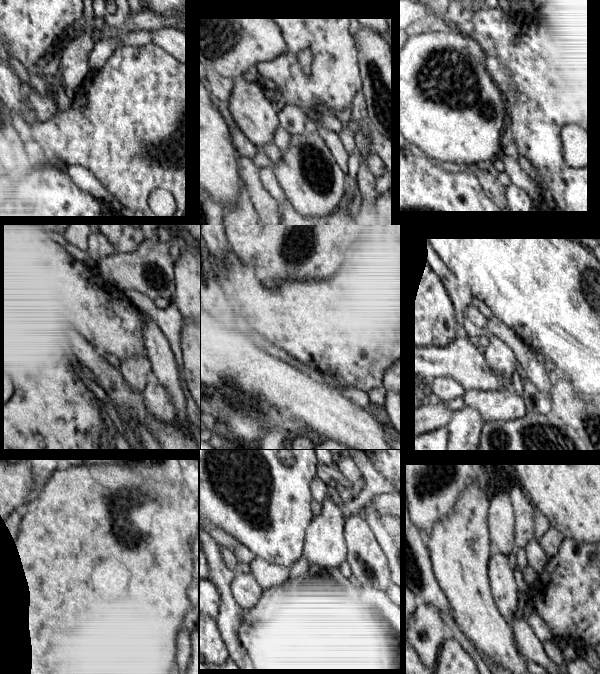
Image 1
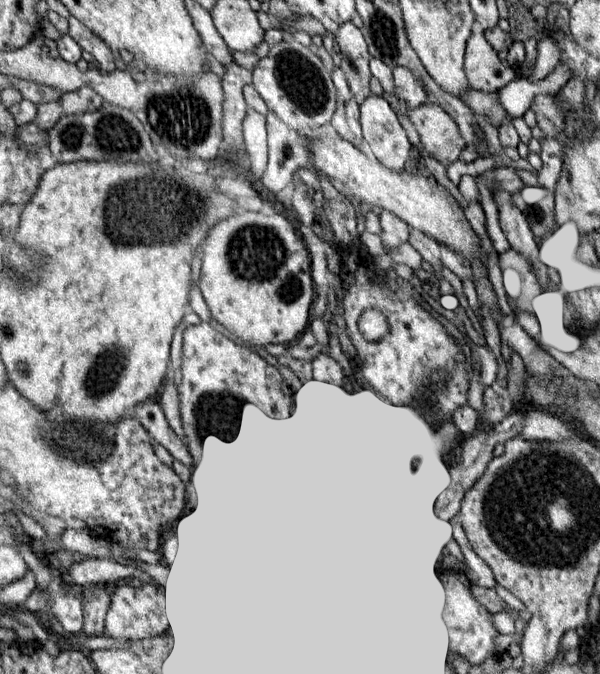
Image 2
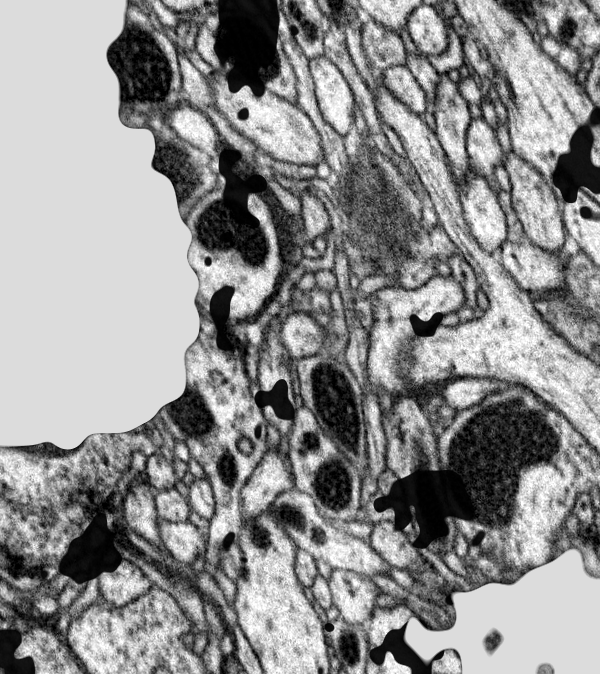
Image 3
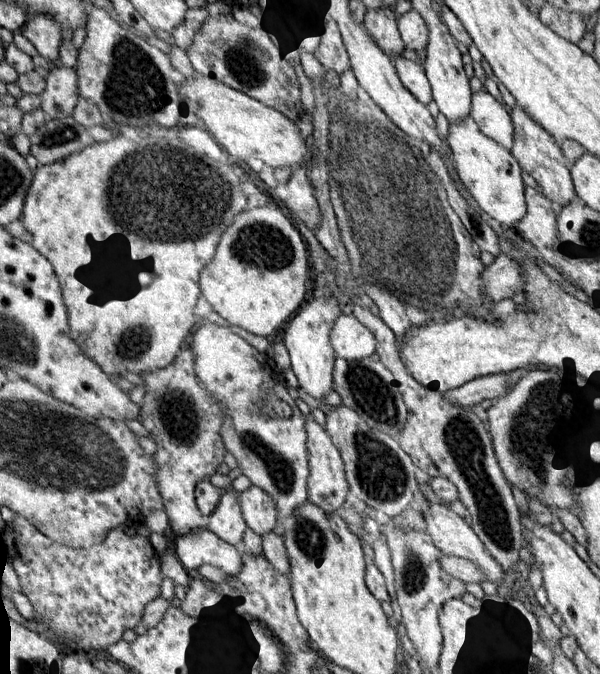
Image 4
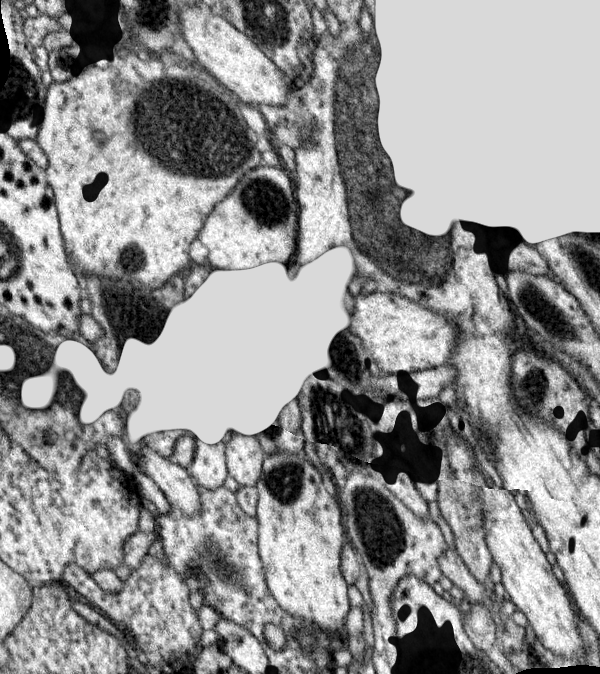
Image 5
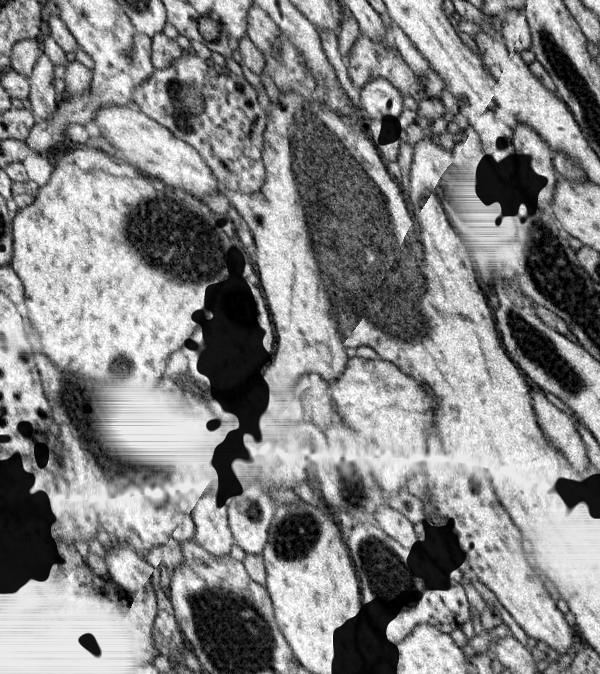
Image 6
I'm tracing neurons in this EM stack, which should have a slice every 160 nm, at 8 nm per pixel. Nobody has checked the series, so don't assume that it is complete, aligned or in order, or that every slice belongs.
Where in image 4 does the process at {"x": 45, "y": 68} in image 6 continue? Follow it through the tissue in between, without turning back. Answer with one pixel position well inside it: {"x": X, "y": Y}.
{"x": 62, "y": 92}

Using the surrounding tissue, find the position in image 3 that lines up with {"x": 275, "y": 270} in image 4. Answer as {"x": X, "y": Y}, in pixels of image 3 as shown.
{"x": 249, "y": 254}

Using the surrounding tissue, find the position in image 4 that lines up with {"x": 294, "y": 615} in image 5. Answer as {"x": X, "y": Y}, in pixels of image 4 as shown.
{"x": 334, "y": 647}

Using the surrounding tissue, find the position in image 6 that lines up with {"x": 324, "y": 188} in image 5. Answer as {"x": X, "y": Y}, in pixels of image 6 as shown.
{"x": 292, "y": 291}

